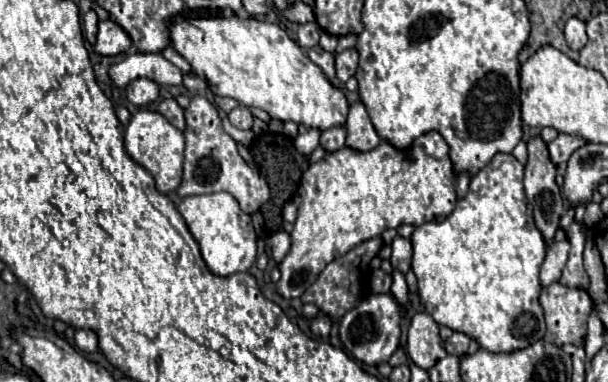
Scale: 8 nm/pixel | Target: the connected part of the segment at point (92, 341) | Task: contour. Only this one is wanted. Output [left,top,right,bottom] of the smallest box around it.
[75,329,97,353]

